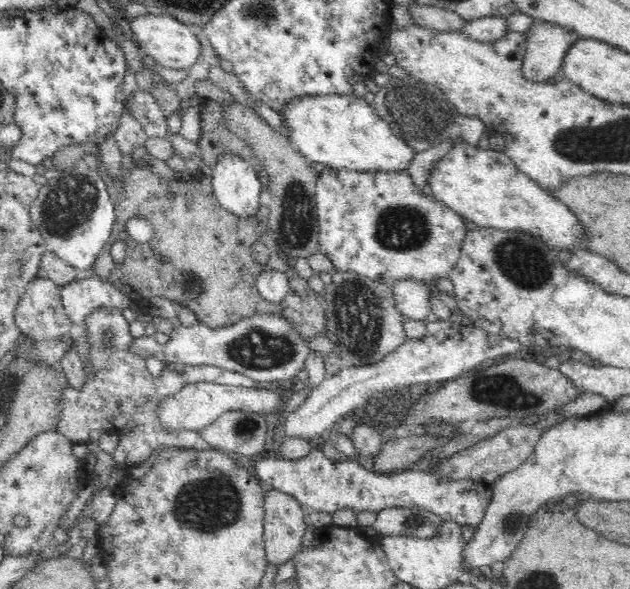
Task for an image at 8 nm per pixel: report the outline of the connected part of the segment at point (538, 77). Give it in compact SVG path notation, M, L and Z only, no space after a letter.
M535 20L532 30L525 33L527 37L527 52L525 52L524 63L522 66L525 80L535 83L547 83L559 72L563 66L565 53L568 48L576 41L581 39L574 31L569 31L544 21Z

